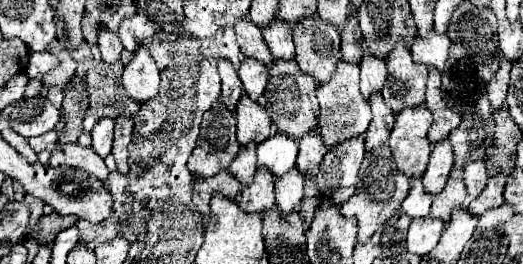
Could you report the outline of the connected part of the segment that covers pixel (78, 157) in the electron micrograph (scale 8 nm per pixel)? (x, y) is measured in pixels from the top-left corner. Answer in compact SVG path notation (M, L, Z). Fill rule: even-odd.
M64 144L60 148L56 146L50 156L50 166L72 166L96 176L100 182L106 182L108 178L104 160L92 148L84 148L80 144Z

